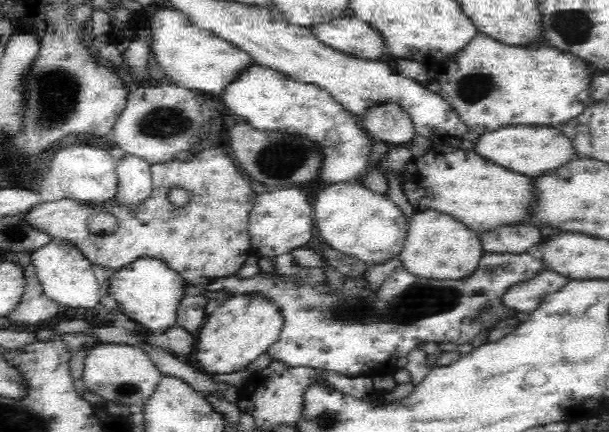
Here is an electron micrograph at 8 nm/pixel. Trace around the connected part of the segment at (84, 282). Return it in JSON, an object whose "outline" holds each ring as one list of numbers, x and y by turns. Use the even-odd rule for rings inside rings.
{"outline":[[51,237,43,247,31,252,31,263,34,275,40,282,45,296,54,302,69,307,94,307,101,298,99,281,93,271,93,264,83,254,77,243,61,237]]}

